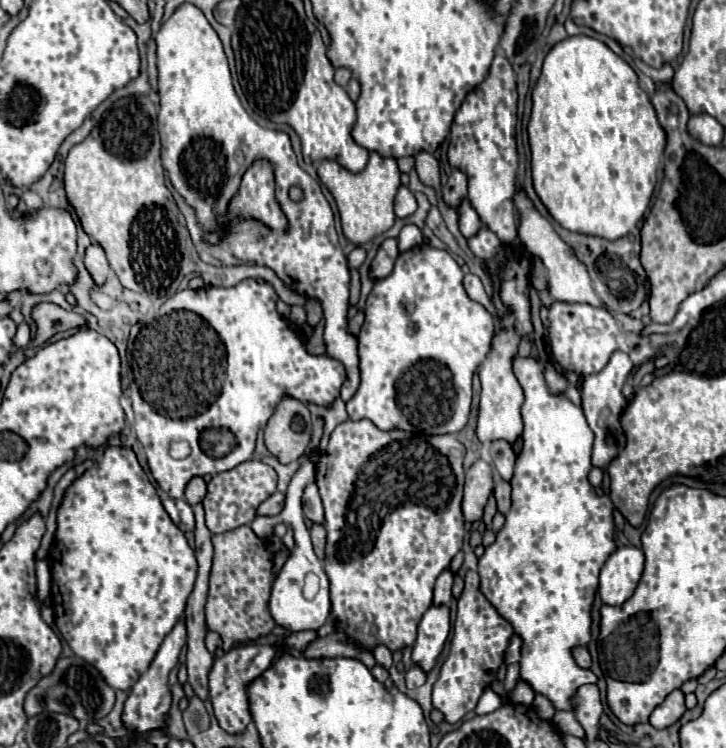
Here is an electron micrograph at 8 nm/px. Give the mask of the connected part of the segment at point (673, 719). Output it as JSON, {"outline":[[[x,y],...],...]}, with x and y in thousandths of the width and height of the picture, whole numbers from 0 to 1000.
{"outline":[[[928,922],[917,930],[917,936],[895,955],[895,968],[906,976],[912,973],[920,973],[926,968],[931,968],[945,952],[945,944],[942,944],[942,928],[937,922]]]}

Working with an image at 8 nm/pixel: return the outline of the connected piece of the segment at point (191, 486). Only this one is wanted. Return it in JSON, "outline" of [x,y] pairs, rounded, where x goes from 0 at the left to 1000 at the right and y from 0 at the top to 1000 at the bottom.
{"outline":[[[267,639],[267,642],[262,642],[259,644],[259,650],[256,650],[256,671],[262,674],[262,676],[270,676],[270,674],[275,674],[278,668],[281,668],[281,663],[284,663],[284,644],[278,642],[278,639]]]}

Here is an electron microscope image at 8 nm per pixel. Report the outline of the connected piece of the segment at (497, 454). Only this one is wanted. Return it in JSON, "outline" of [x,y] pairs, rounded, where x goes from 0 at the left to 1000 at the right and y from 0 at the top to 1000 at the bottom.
{"outline":[[[680,588],[675,594],[675,610],[678,610],[678,620],[686,628],[686,634],[694,642],[702,642],[705,628],[708,628],[708,615],[711,615],[711,607],[708,607],[702,591],[697,591],[697,588]]]}

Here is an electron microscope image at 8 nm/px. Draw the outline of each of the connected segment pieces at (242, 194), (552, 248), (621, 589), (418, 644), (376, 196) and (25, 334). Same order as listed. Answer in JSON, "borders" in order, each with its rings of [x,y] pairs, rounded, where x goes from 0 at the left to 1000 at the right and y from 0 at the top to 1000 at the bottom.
{"borders":[[[[350,214],[347,222],[336,230],[333,243],[328,257],[320,262],[311,286],[306,289],[306,297],[300,299],[298,310],[278,310],[278,321],[284,326],[303,326],[311,316],[311,310],[317,310],[317,305],[328,297],[328,294],[358,294],[364,302],[369,302],[372,307],[391,313],[397,307],[397,291],[388,283],[383,267],[380,267],[380,243],[377,243],[377,225],[369,214]]],[[[713,254],[708,259],[708,275],[711,275],[711,283],[716,286],[713,318],[722,324],[722,329],[727,332],[727,337],[733,337],[738,345],[744,345],[747,353],[752,356],[760,398],[763,401],[771,401],[771,404],[782,404],[782,406],[807,404],[807,406],[815,406],[815,409],[829,409],[829,401],[821,396],[821,390],[815,385],[815,374],[813,374],[810,361],[804,358],[804,350],[769,316],[769,310],[760,305],[760,299],[738,281],[736,270],[727,265],[727,259],[722,254]]],[[[854,730],[826,765],[826,799],[837,810],[860,807],[884,773],[887,738],[876,730]]],[[[592,810],[576,834],[576,853],[567,866],[570,888],[579,890],[584,898],[592,898],[601,890],[606,872],[612,869],[617,848],[620,848],[617,813]]],[[[510,203],[507,222],[493,233],[477,227],[466,217],[446,214],[438,222],[438,238],[449,246],[449,251],[455,254],[455,259],[463,267],[468,294],[471,294],[471,310],[482,324],[488,324],[490,329],[499,329],[499,326],[510,324],[515,316],[540,305],[540,299],[545,294],[543,262],[551,249],[551,227],[548,227],[548,219],[543,211],[529,211],[518,203]]],[[[30,430],[30,433],[25,433],[25,444],[22,444],[22,452],[19,452],[19,460],[22,460],[22,465],[30,465],[30,463],[39,460],[39,455],[41,455],[41,433]]]]}

